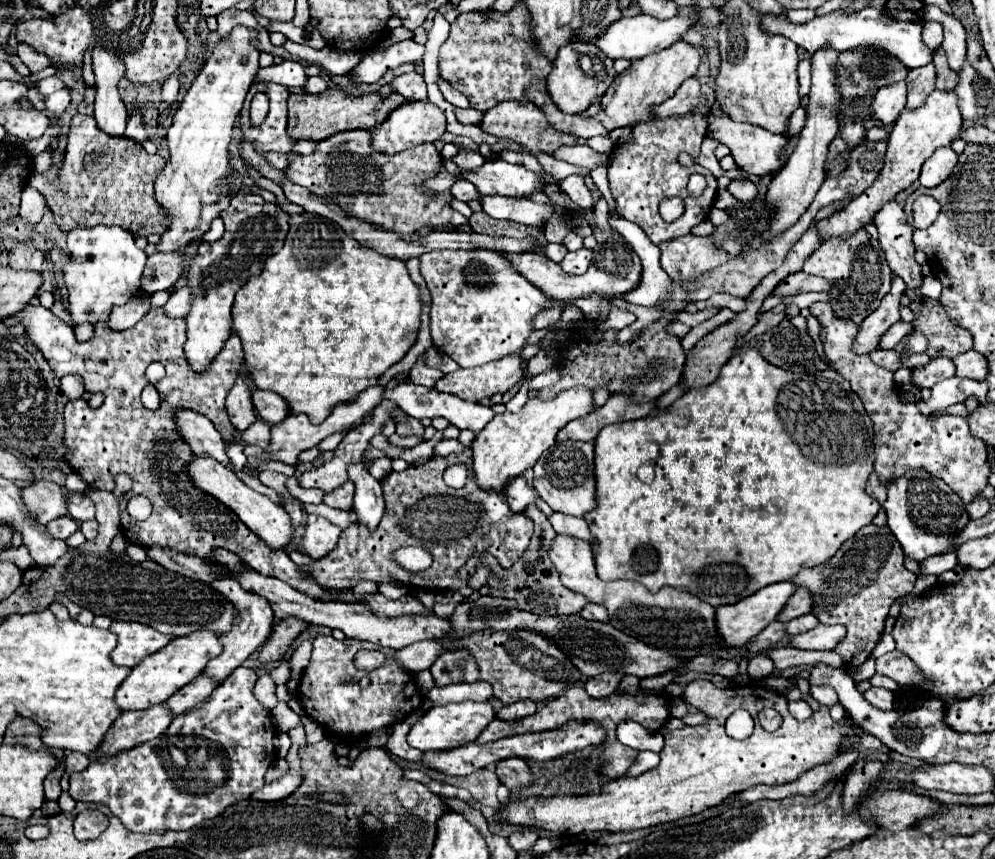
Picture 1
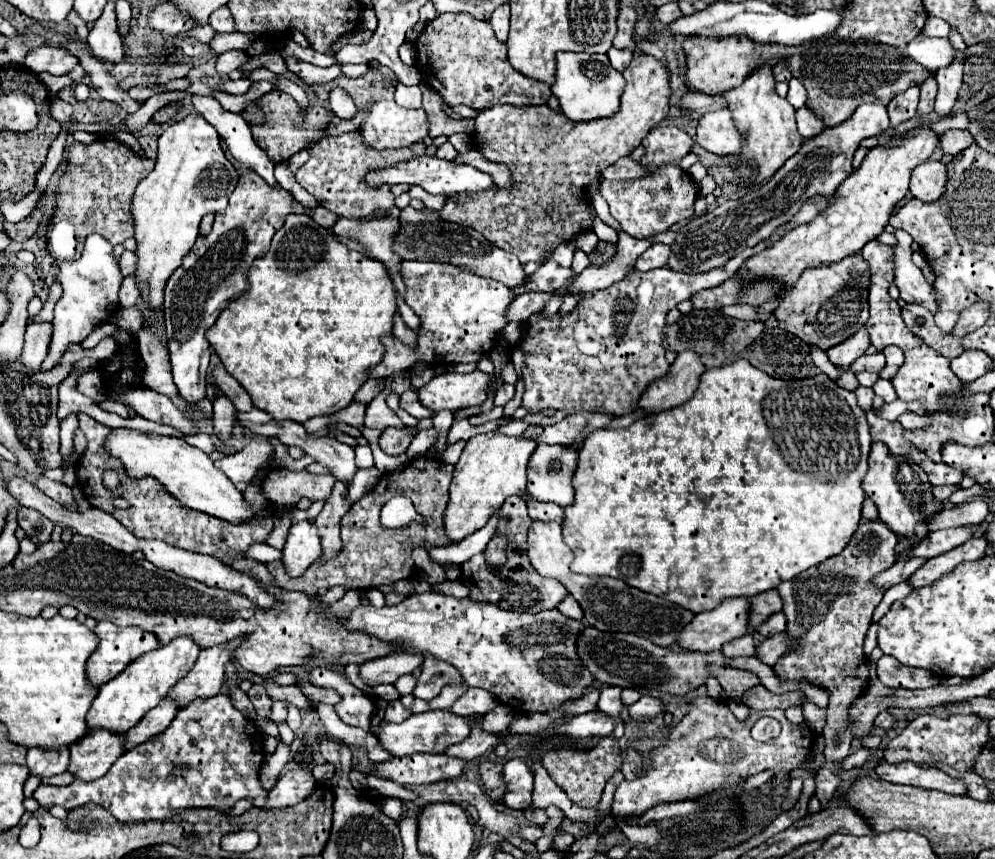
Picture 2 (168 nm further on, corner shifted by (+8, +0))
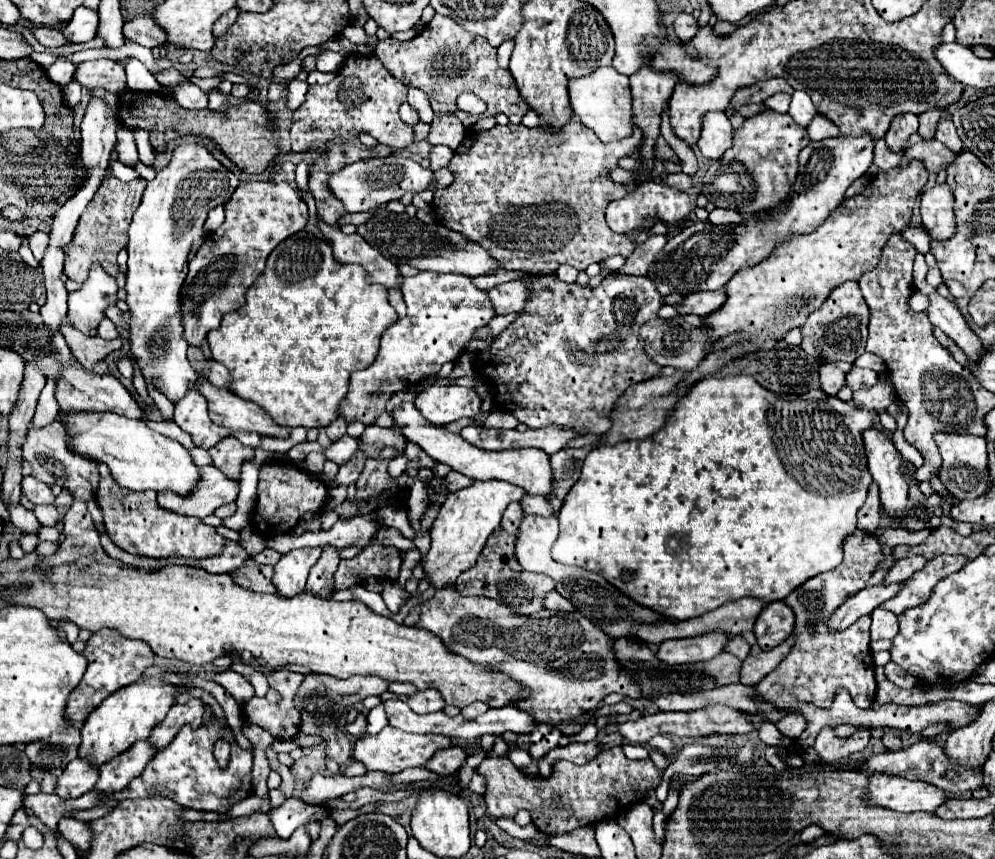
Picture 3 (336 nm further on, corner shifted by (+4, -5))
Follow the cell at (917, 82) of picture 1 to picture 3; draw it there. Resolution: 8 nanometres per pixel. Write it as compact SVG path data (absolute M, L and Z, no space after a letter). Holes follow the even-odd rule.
M896 115L884 141L886 141L890 151L898 153L898 151L906 149L910 135L916 131L918 131L918 117L916 115Z

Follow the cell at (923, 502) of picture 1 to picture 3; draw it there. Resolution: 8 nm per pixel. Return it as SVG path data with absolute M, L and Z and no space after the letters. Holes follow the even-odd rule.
M872 427L868 433L862 433L862 439L864 439L864 449L866 449L868 469L874 477L874 481L880 485L880 501L882 501L882 507L884 507L886 515L894 521L904 519L906 513L908 513L908 483L914 479L912 473L916 471L916 467L912 467L910 463L906 463L900 457L892 439L882 429Z

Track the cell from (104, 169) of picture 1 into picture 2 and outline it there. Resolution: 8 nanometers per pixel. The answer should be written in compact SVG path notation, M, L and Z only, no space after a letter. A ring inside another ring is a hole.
M102 138L96 140L92 144L82 144L82 142L74 142L68 148L68 166L66 172L60 176L58 182L58 190L54 194L54 208L52 208L52 216L50 216L50 224L48 224L48 252L54 260L72 260L78 258L84 246L84 240L88 234L98 232L102 234L106 240L110 240L110 244L120 244L126 238L134 236L134 224L132 224L132 196L134 190L138 186L138 182L154 168L154 160L146 158L146 156L138 156L132 148L128 148L126 144L114 140L114 138Z

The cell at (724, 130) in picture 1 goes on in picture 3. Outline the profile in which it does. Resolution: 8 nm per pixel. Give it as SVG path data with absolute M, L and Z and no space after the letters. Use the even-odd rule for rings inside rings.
M708 113L702 119L702 135L698 149L708 159L720 159L732 147L732 127L726 113Z

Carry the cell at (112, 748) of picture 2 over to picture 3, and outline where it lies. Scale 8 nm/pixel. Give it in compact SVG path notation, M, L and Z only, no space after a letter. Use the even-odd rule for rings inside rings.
M76 757L58 777L56 795L62 799L76 799L92 791L96 781L98 781L98 767L92 767L86 759Z

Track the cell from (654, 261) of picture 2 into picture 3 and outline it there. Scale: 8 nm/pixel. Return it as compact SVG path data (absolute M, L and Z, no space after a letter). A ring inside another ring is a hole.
M650 235L642 245L636 247L636 251L626 259L624 267L618 269L618 273L622 275L646 275L648 267L652 265L656 253L662 251L666 243L664 235Z

